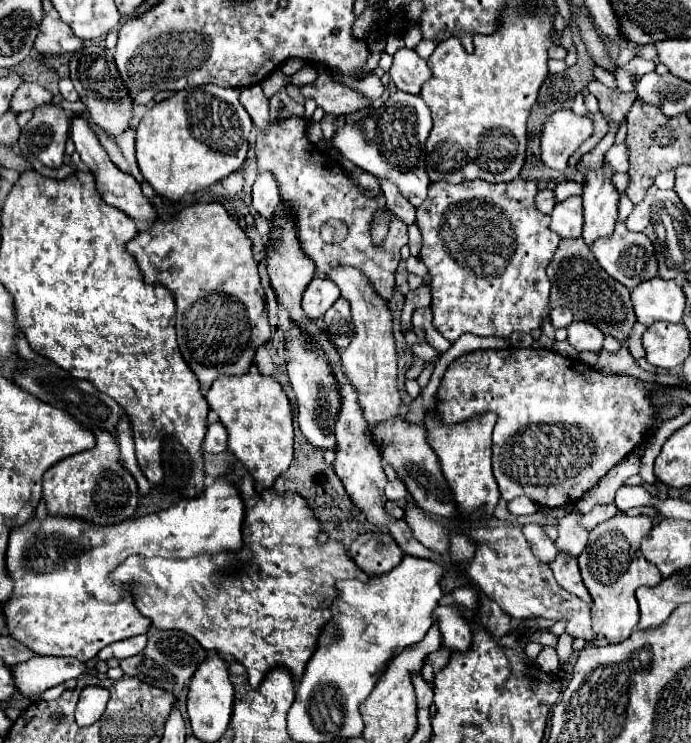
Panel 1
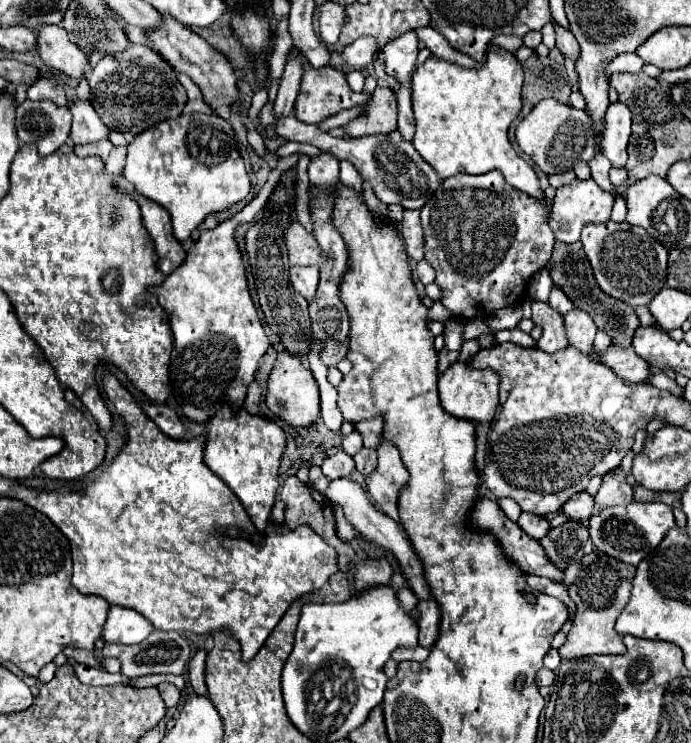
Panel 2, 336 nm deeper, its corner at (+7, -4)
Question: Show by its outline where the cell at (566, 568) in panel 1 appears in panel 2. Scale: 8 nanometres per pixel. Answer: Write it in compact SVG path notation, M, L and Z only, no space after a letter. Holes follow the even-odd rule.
M567 521L555 529L551 529L539 543L545 549L545 555L557 569L565 569L571 563L581 561L585 555L585 541L589 539L589 531L575 521Z

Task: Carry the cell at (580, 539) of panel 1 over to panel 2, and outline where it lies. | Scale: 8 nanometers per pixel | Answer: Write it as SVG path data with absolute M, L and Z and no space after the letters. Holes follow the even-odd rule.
M583 491L583 493L573 495L573 497L565 503L561 513L567 515L567 519L571 519L571 521L581 523L581 521L585 521L585 519L591 519L593 511L595 511L595 507L593 507L593 497L591 497L587 491Z

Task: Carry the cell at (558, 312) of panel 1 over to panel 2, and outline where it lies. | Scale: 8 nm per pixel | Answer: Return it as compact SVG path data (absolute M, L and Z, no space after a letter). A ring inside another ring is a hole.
M553 287L551 295L549 295L549 307L555 309L559 315L565 315L573 309L573 303L565 297L565 293L561 293L557 287Z

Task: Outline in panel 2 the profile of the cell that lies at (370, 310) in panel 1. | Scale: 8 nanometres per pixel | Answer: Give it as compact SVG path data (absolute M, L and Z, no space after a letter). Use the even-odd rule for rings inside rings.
M293 221L293 225L285 231L285 243L287 243L291 265L321 267L327 261L327 257L323 255L321 247L315 241L315 237L311 233L307 233L307 229L299 221Z

